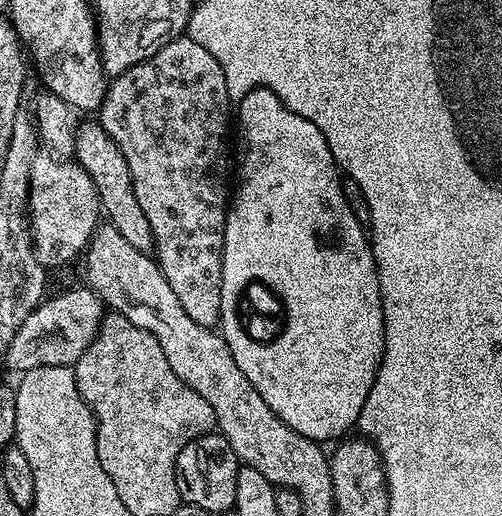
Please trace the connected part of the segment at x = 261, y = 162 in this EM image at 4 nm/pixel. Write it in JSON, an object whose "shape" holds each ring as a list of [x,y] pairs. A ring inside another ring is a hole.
{"shape":[[[257,87],[249,91],[240,99],[239,107],[241,107],[241,139],[245,142],[245,148],[241,151],[241,184],[238,185],[234,195],[232,192],[231,202],[225,213],[225,244],[221,250],[223,281],[221,282],[219,333],[231,349],[231,357],[235,357],[235,365],[243,369],[247,381],[255,385],[259,397],[267,401],[271,413],[275,413],[279,421],[295,429],[295,433],[303,433],[303,437],[308,439],[337,441],[348,436],[352,432],[349,430],[357,427],[357,419],[361,416],[363,405],[371,393],[371,385],[377,380],[377,370],[385,352],[385,318],[381,304],[381,282],[377,276],[378,266],[373,256],[373,244],[366,228],[357,220],[355,213],[351,213],[351,205],[347,205],[347,197],[343,197],[341,188],[343,175],[337,162],[333,160],[333,154],[323,133],[319,133],[319,129],[315,129],[315,125],[311,125],[307,117],[299,117],[299,113],[287,109],[287,105],[283,105],[283,101],[279,101],[279,97],[275,97],[275,93],[271,93],[271,89],[266,87]],[[254,277],[262,279],[263,285],[271,285],[271,289],[277,290],[283,296],[283,305],[287,305],[289,311],[289,323],[282,339],[274,341],[271,345],[259,345],[251,342],[248,337],[243,337],[241,327],[237,327],[237,318],[233,315],[233,303],[237,303],[237,294],[241,292],[241,286]]]}

